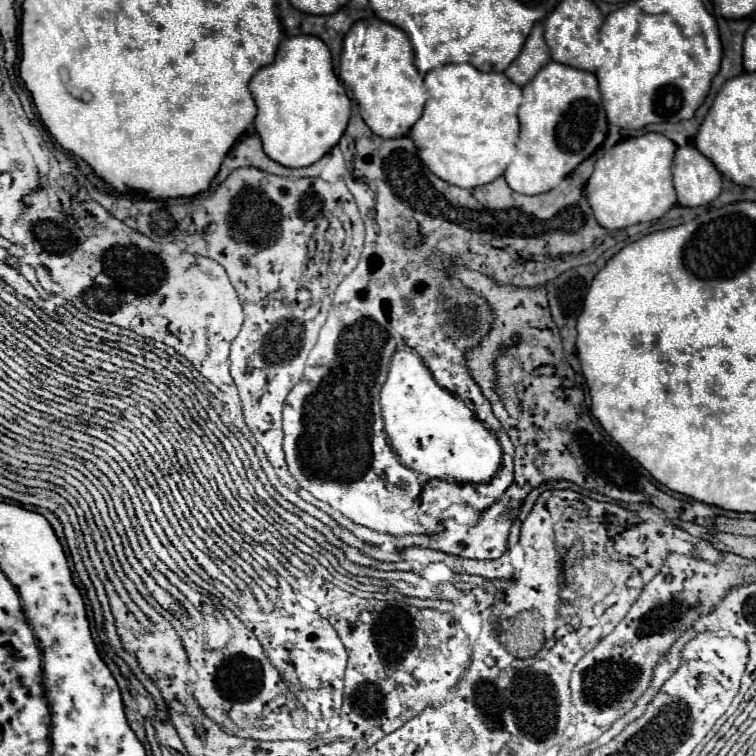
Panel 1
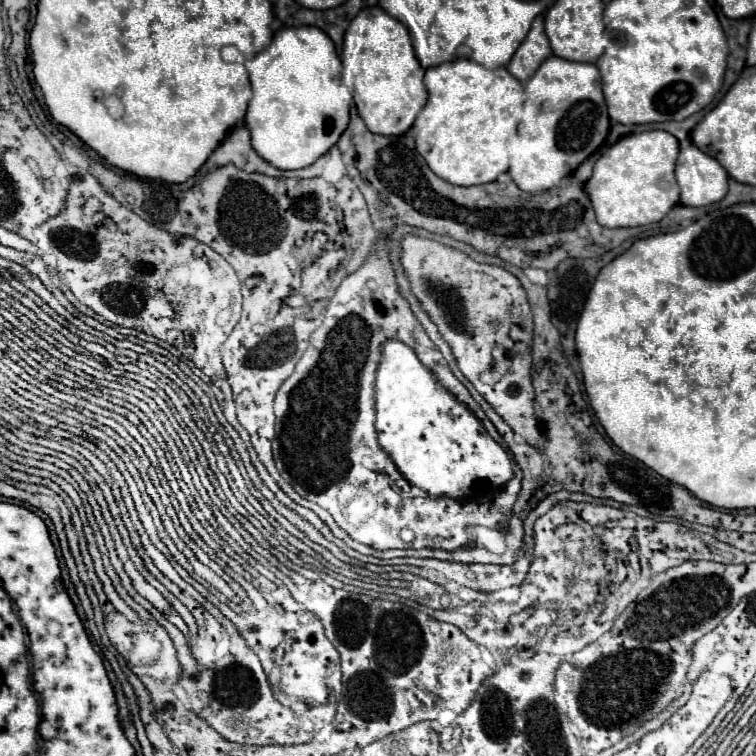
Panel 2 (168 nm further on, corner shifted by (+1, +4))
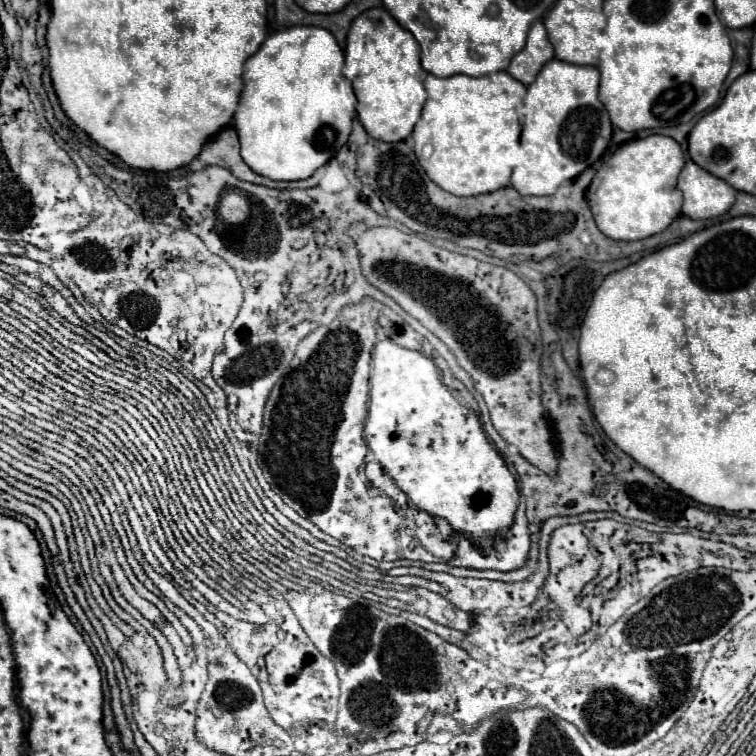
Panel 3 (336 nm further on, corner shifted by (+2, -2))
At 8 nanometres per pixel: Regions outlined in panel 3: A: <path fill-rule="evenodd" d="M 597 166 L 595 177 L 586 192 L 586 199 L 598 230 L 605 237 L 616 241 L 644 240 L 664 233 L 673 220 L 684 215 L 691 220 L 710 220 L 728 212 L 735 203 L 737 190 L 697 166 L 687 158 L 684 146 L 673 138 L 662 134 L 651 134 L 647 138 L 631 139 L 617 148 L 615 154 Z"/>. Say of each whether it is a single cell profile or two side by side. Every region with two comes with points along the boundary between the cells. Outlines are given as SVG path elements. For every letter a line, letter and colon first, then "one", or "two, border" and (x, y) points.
A: two, border (687, 158), (678, 173), (676, 186), (682, 197), (682, 214)

